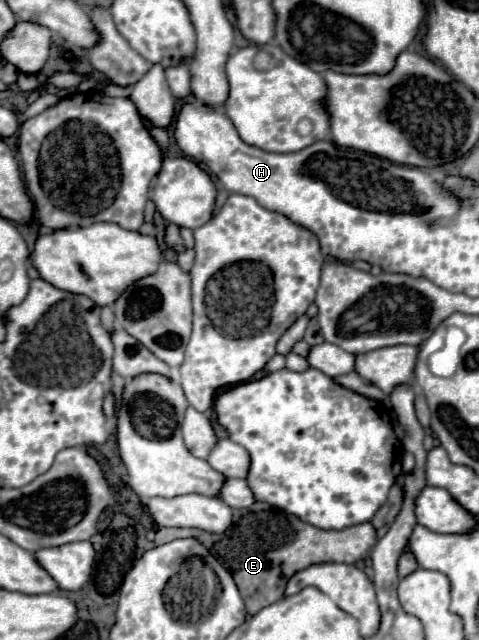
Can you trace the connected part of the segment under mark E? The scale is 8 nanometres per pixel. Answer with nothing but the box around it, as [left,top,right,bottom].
[158,502,378,614]

